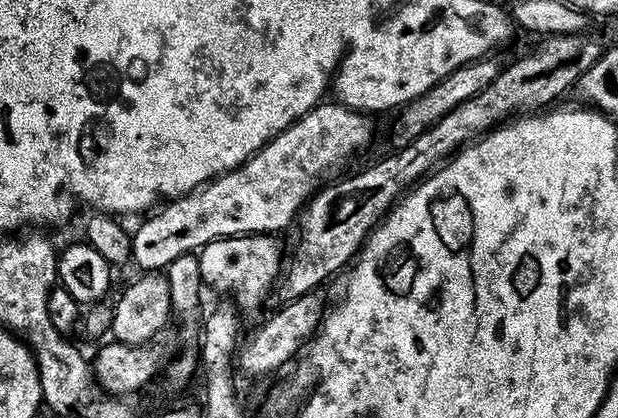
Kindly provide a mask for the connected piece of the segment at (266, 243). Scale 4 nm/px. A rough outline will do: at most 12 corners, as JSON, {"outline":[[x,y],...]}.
{"outline":[[274,234],[229,236],[197,253],[202,283],[254,312],[277,285]]}

